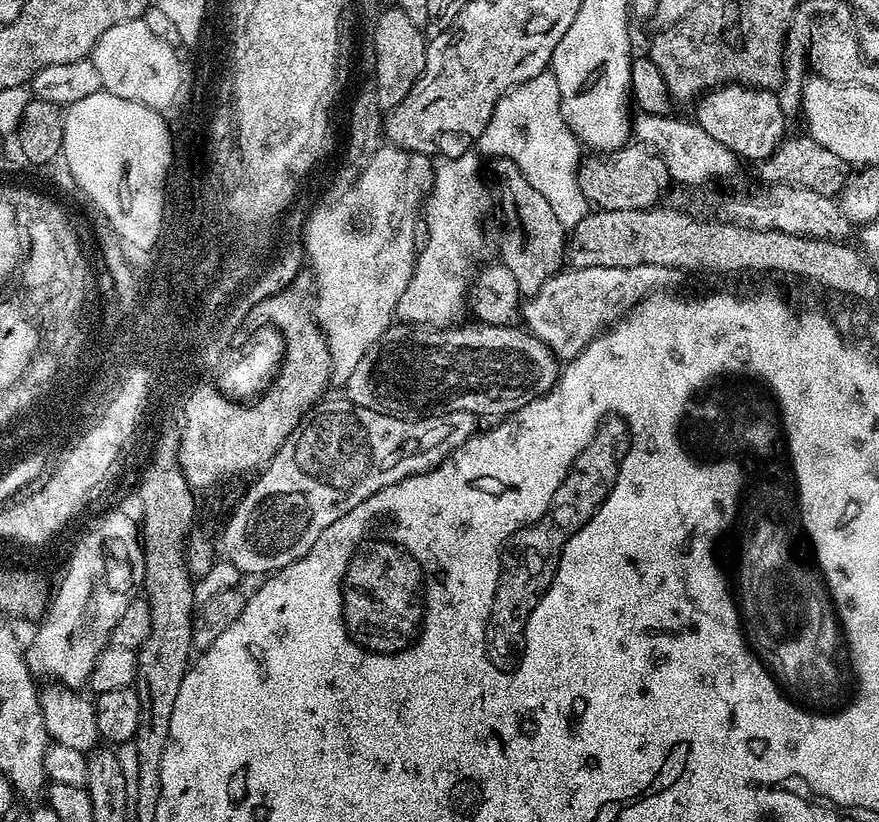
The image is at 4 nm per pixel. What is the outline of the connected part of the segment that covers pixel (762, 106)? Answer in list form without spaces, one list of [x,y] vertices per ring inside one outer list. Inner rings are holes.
[[[729,82],[704,93],[695,101],[694,107],[695,123],[700,124],[714,142],[722,142],[722,146],[726,146],[726,150],[733,152],[741,161],[762,161],[774,154],[774,150],[786,139],[786,117],[775,91]]]

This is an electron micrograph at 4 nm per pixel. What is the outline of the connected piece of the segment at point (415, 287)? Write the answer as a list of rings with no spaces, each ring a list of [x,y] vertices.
[[[444,160],[435,165],[432,187],[422,201],[422,224],[428,227],[428,237],[425,240],[423,237],[416,264],[412,267],[412,277],[398,298],[396,316],[413,326],[450,328],[465,319],[472,259],[484,248],[484,184],[478,173],[468,172],[466,161]]]

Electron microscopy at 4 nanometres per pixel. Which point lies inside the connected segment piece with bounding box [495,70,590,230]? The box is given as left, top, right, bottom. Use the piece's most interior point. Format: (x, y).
(536, 138)

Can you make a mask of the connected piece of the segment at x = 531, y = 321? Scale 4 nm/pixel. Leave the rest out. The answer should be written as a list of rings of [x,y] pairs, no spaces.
[[[586,266],[569,267],[547,280],[538,294],[527,297],[522,304],[522,324],[537,336],[549,352],[567,362],[582,354],[582,350],[605,328],[621,320],[640,301],[654,292],[671,289],[682,279],[678,268],[666,266]]]

